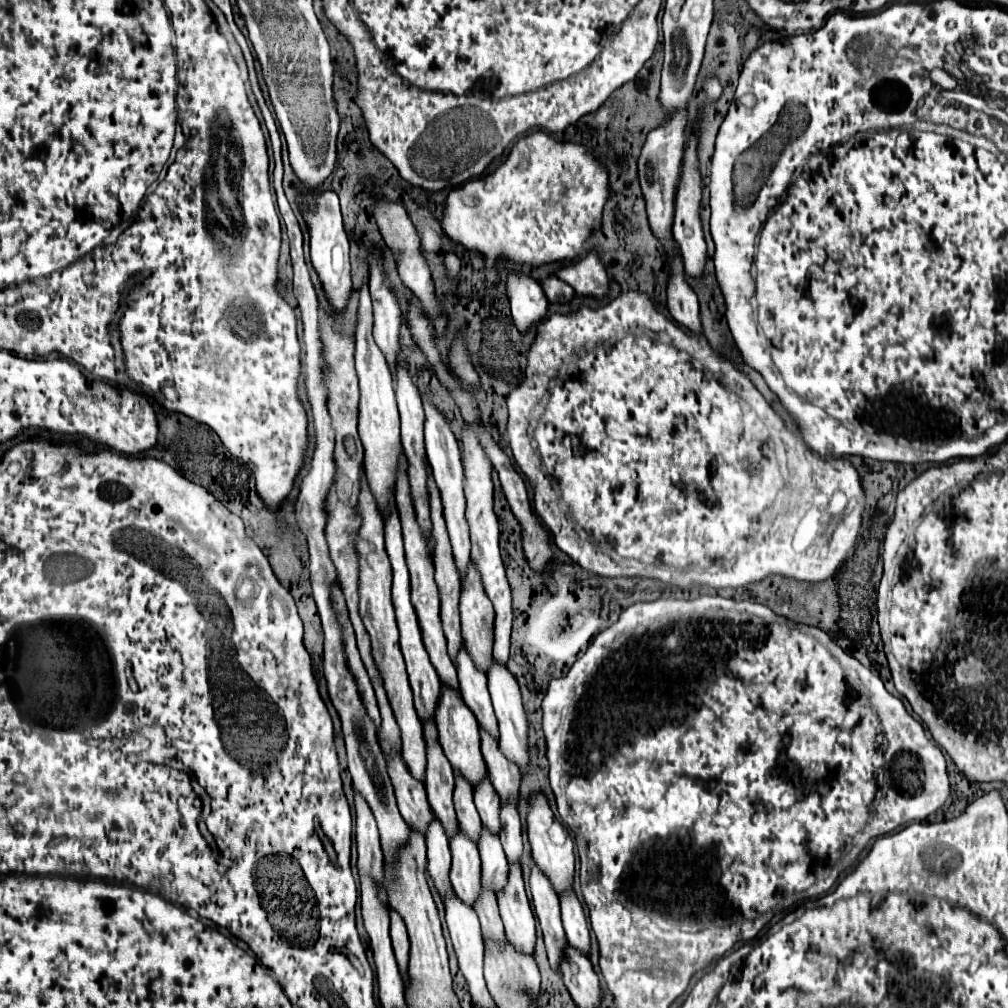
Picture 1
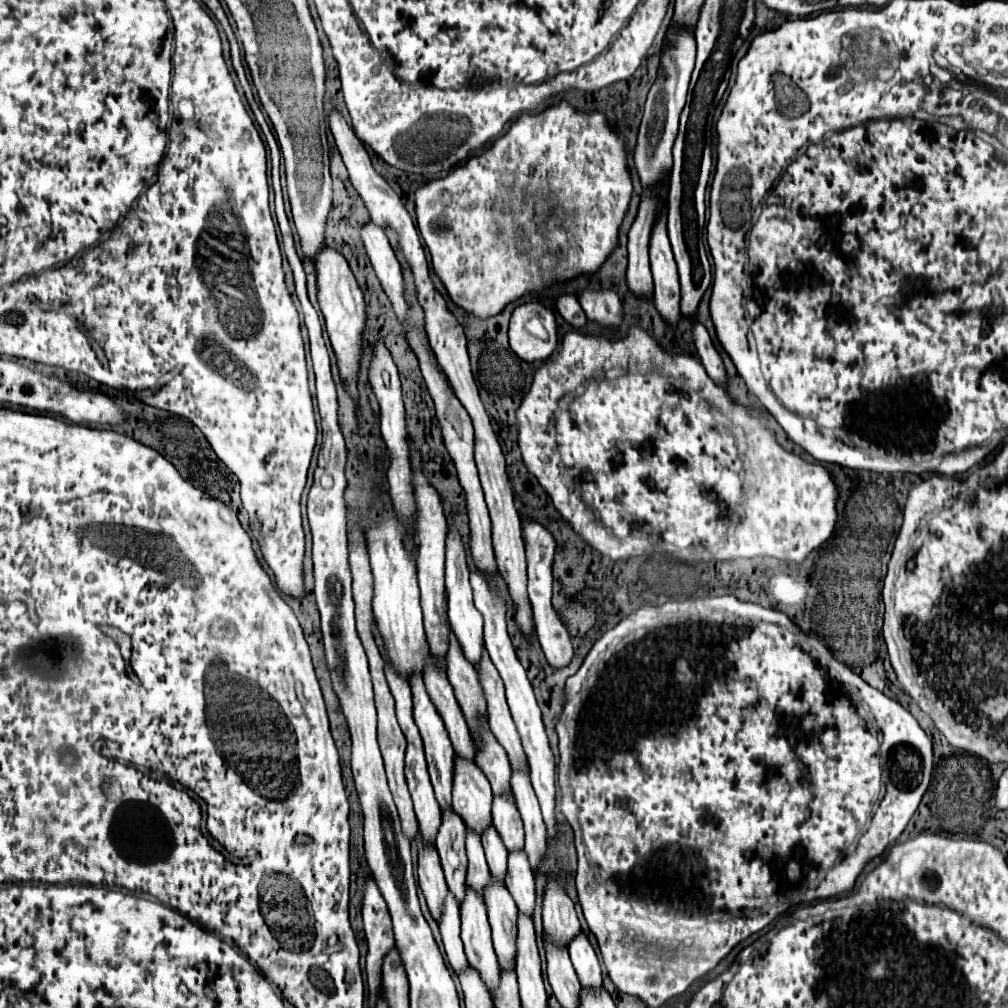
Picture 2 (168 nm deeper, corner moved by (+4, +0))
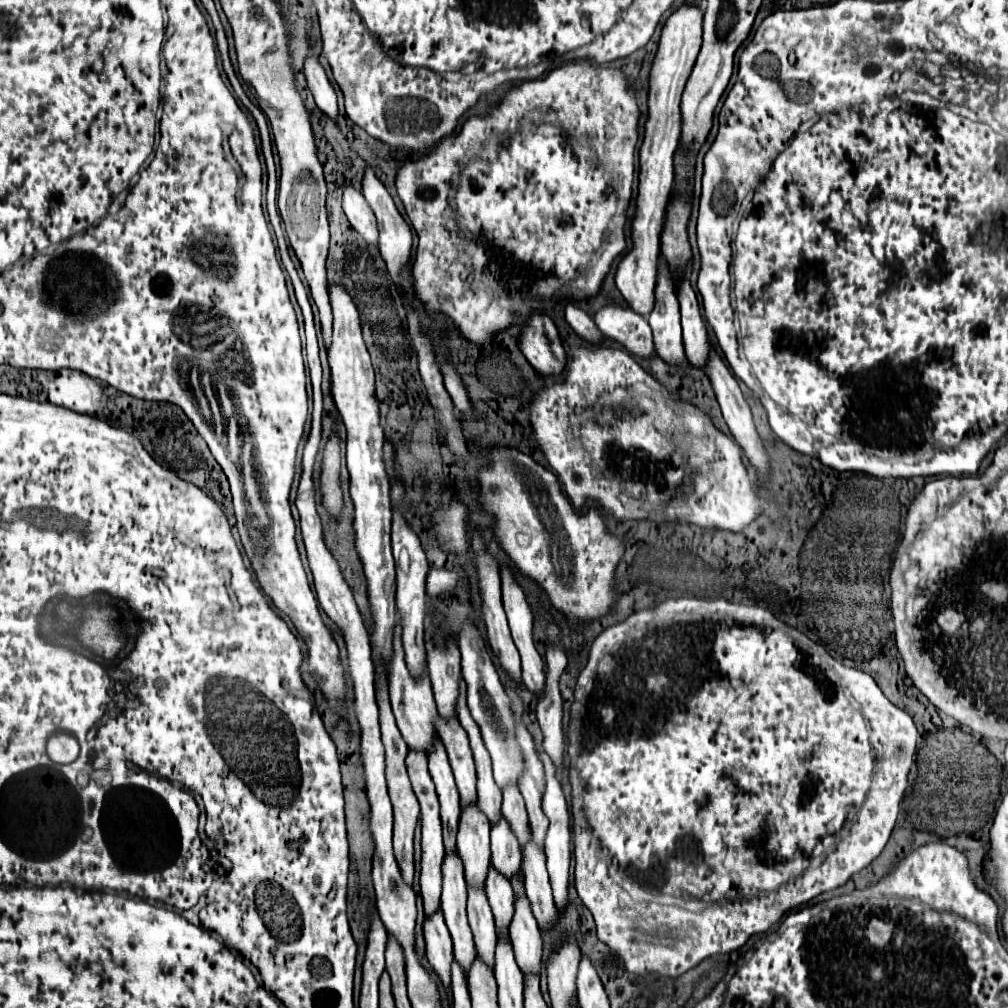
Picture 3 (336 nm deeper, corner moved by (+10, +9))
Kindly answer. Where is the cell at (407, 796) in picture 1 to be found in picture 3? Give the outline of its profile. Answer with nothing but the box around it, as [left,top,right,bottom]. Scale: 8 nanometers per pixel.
[424,910,454,1004]

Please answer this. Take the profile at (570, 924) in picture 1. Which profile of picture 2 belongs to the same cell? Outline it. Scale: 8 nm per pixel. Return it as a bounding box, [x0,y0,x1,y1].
[568,931,602,987]

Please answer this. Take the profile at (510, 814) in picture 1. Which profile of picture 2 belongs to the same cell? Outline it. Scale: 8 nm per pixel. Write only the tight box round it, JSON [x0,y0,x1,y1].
[506,851,534,915]

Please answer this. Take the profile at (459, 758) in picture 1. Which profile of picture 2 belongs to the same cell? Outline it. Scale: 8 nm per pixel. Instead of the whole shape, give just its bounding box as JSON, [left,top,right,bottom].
[452,757,492,833]

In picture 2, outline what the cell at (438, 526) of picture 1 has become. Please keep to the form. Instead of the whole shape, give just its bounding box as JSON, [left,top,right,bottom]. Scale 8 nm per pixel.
[446,629,486,727]

